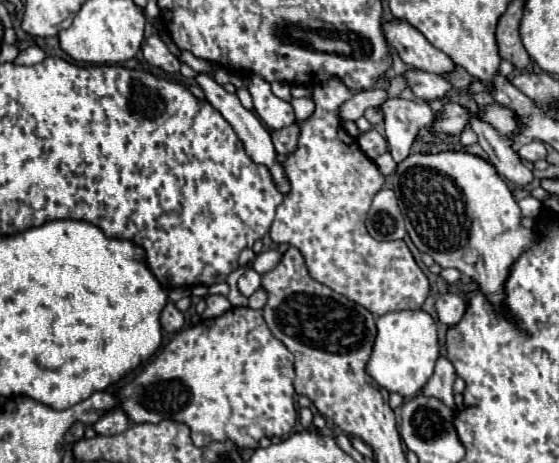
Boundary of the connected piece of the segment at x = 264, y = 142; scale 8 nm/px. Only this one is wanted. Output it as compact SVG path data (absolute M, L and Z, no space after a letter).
M199 73L197 77L195 77L195 81L199 83L199 87L203 89L203 93L205 93L205 99L231 123L231 127L235 129L235 133L239 135L239 139L243 141L243 145L245 145L245 151L247 151L247 155L255 161L255 163L263 163L263 165L267 165L269 169L271 169L271 175L273 175L273 181L275 181L275 185L279 187L279 191L281 193L287 193L289 191L289 183L287 183L287 179L285 179L285 175L283 175L283 167L281 167L281 163L277 163L275 161L275 147L273 147L273 143L271 143L271 135L269 135L269 131L265 129L265 125L259 121L259 117L253 113L253 111L249 111L249 109L245 109L243 105L241 105L241 101L239 101L239 97L237 97L237 93L227 93L225 89L223 89L223 85L219 85L211 75L205 75L205 73Z

